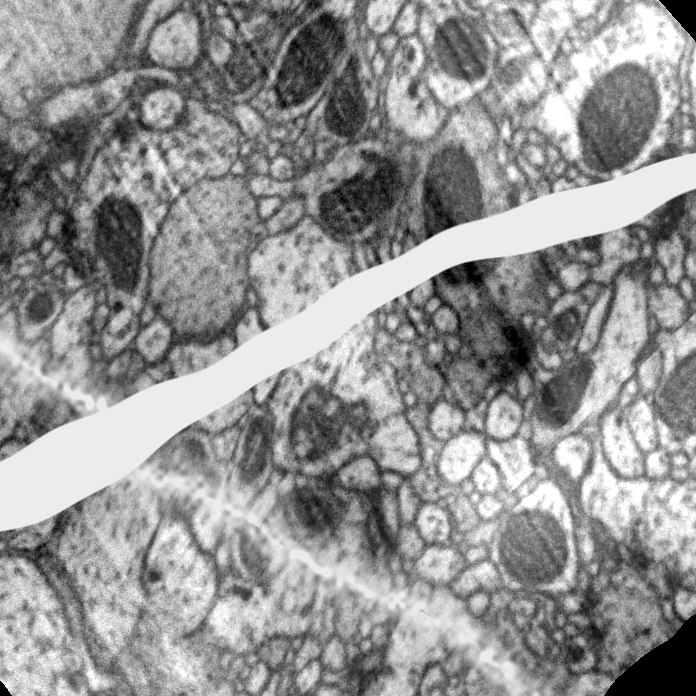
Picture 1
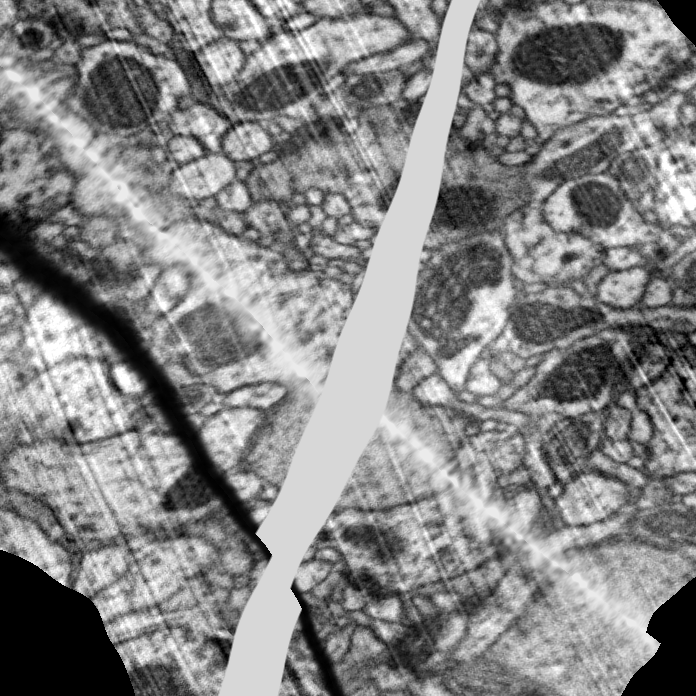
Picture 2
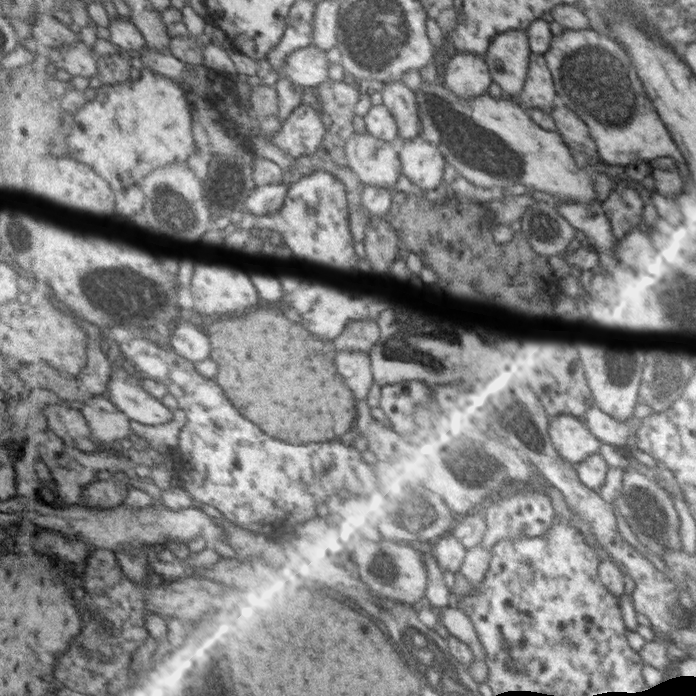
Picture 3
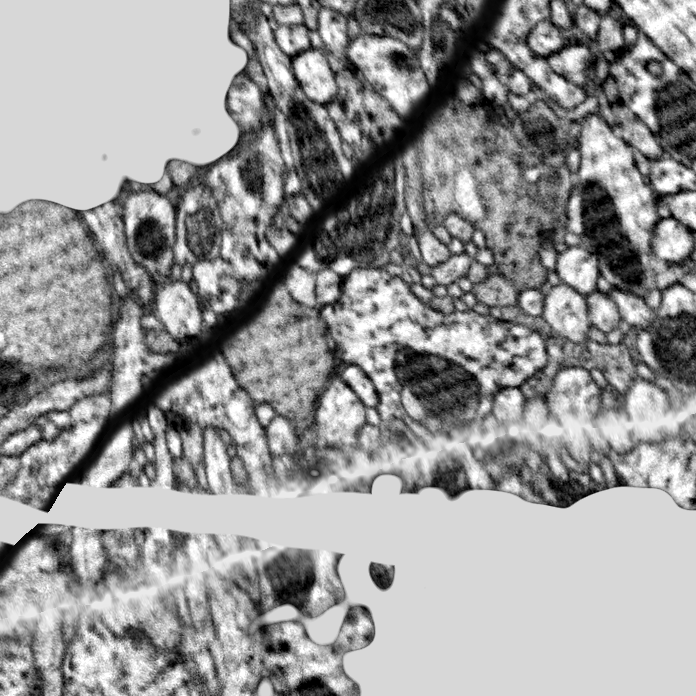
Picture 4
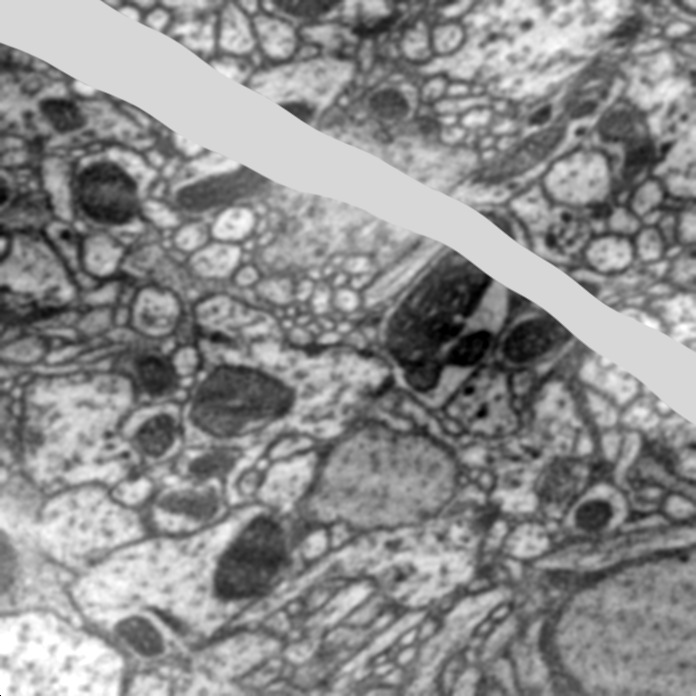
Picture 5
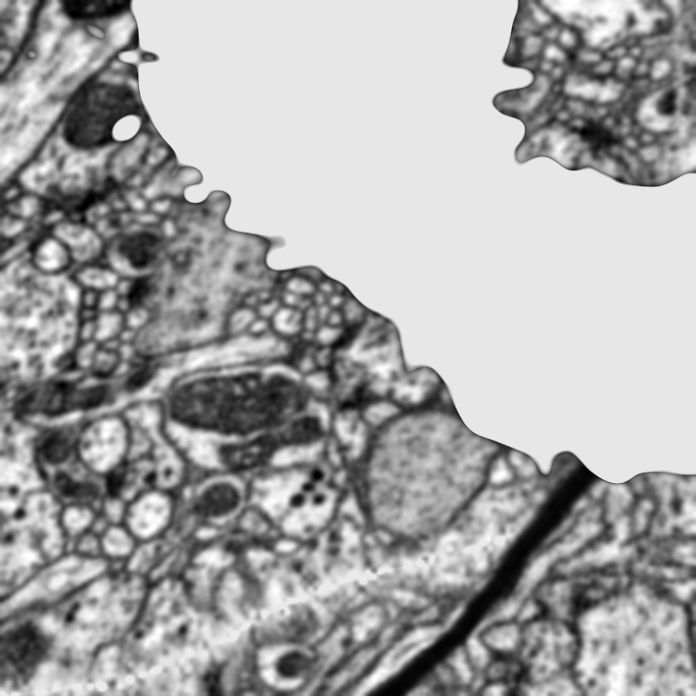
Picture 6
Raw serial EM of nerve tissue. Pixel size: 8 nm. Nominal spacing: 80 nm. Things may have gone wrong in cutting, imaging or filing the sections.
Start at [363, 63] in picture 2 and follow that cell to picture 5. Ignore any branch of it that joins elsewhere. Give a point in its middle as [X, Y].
[534, 34]

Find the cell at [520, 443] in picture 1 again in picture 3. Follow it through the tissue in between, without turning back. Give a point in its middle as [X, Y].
[403, 104]

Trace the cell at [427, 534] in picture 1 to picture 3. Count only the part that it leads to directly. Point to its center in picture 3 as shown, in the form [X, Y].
[302, 134]

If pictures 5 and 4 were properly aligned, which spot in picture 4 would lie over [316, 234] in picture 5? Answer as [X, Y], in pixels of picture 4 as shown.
[510, 225]

